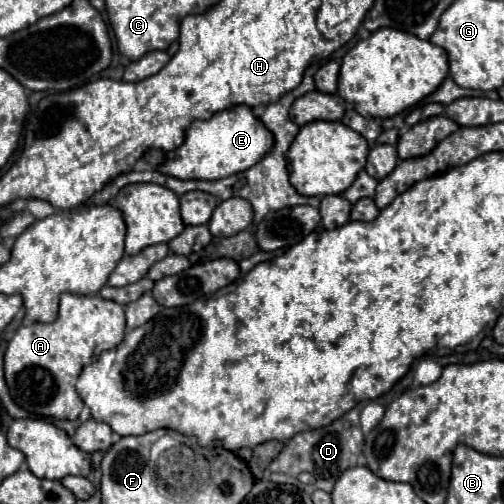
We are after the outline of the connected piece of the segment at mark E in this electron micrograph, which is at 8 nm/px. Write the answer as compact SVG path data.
M236 105L216 113L208 121L194 121L186 131L186 141L176 151L166 153L168 161L160 167L162 173L178 179L224 179L250 169L274 147L274 135L264 123L254 117L252 107Z

